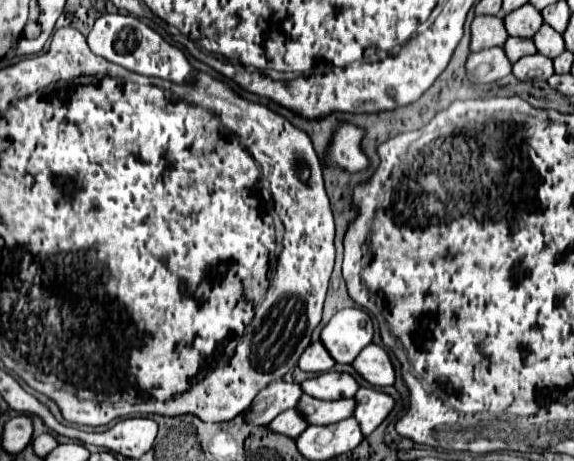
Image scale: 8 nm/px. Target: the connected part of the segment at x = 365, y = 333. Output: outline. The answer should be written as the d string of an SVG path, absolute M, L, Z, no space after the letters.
M342 309L322 329L320 341L336 363L352 363L356 355L372 341L374 327L366 311Z

